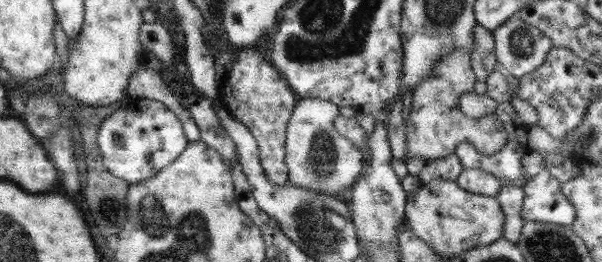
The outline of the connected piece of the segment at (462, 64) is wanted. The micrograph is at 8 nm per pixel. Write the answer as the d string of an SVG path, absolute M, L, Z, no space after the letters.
M462 48L452 50L439 62L435 63L433 76L426 78L424 83L418 83L418 87L414 89L414 93L412 94L412 109L409 112L408 119L403 124L407 141L407 154L405 155L404 161L410 159L410 157L422 157L429 164L440 157L452 155L452 153L455 153L456 146L462 142L471 143L484 155L492 155L504 147L507 140L507 133L504 129L503 122L498 119L497 115L486 115L486 117L481 117L476 120L471 117L466 117L460 111L460 95L474 92L476 82L477 77L471 68L470 56Z

